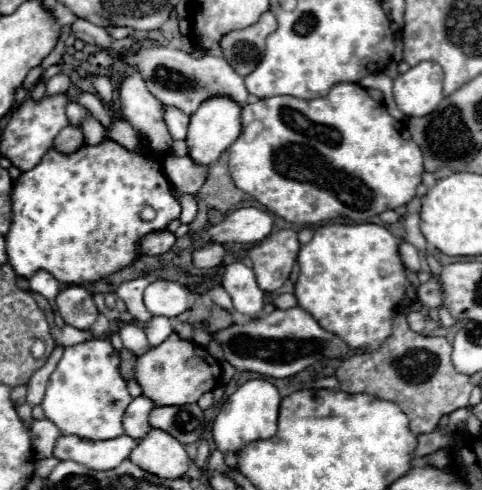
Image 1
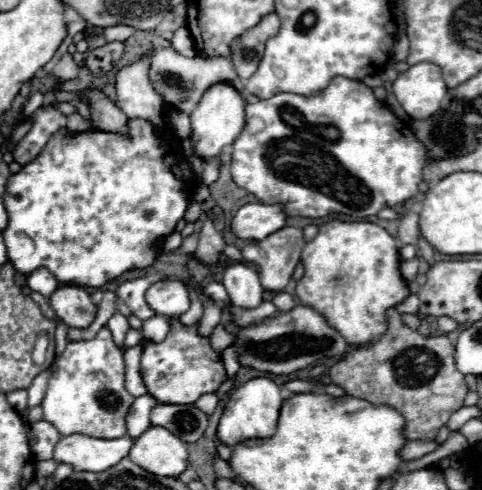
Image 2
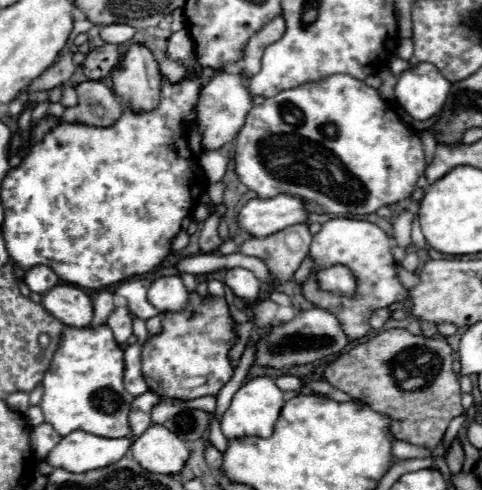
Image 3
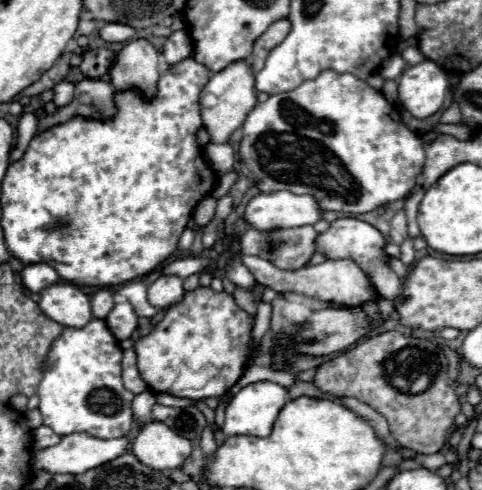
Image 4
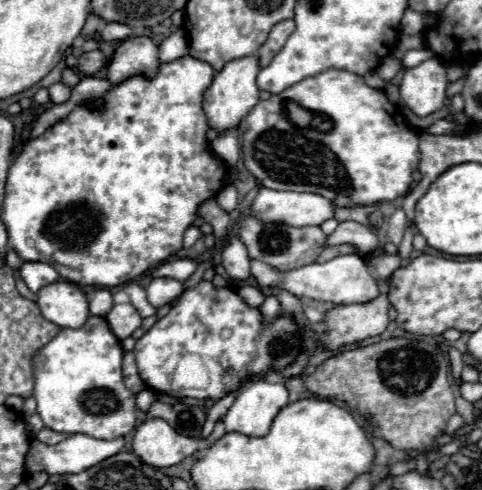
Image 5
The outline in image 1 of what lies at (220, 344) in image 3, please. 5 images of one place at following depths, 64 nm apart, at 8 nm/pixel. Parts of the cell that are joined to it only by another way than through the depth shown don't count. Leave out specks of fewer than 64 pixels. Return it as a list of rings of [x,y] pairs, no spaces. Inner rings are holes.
[[[172,332],[160,346],[150,348],[146,354],[138,356],[136,380],[142,386],[144,396],[148,396],[156,406],[182,406],[198,402],[204,392],[212,392],[220,380],[222,368],[206,348],[200,348],[194,340],[184,340]]]

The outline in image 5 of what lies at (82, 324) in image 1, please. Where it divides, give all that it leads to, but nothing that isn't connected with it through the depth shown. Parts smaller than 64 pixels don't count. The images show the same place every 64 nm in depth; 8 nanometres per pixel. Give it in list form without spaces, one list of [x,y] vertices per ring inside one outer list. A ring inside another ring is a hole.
[[[56,280],[38,292],[42,316],[62,328],[80,328],[88,320],[88,300],[80,286],[68,280]]]

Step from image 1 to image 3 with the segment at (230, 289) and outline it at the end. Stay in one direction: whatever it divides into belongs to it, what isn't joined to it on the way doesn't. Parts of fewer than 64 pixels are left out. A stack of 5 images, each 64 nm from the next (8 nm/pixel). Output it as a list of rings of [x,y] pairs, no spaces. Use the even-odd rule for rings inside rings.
[[[230,268],[230,270],[226,270],[226,284],[232,288],[232,292],[236,296],[240,296],[242,300],[246,300],[250,304],[258,298],[260,280],[256,280],[256,276],[246,268]]]

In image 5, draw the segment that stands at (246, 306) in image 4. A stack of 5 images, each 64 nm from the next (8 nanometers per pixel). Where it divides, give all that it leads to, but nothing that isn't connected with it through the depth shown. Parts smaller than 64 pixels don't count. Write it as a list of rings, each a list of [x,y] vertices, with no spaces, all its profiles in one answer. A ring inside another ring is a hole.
[[[244,285],[238,288],[238,294],[240,294],[240,296],[242,296],[242,299],[252,307],[259,307],[263,303],[263,300],[265,299],[264,295],[262,296],[255,295],[254,287],[250,285]]]

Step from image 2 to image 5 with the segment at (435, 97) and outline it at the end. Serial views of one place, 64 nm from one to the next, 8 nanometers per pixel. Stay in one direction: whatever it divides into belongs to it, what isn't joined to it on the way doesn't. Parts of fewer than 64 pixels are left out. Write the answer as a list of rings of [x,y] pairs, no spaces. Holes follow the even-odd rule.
[[[428,58],[406,70],[400,84],[400,96],[414,114],[428,116],[444,106],[446,86],[448,78],[444,62],[440,58]]]

